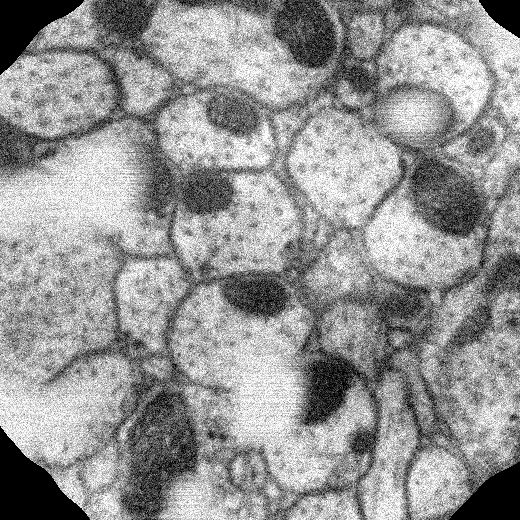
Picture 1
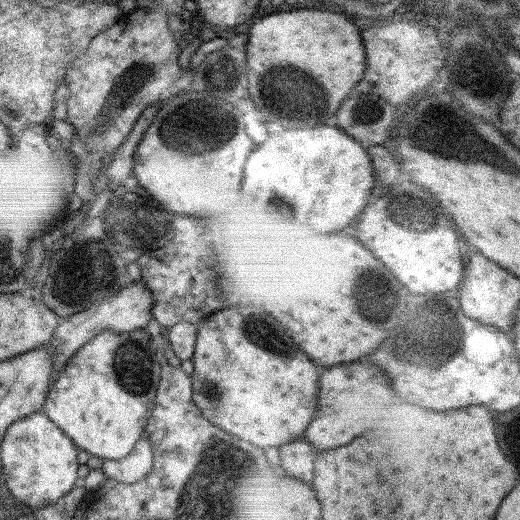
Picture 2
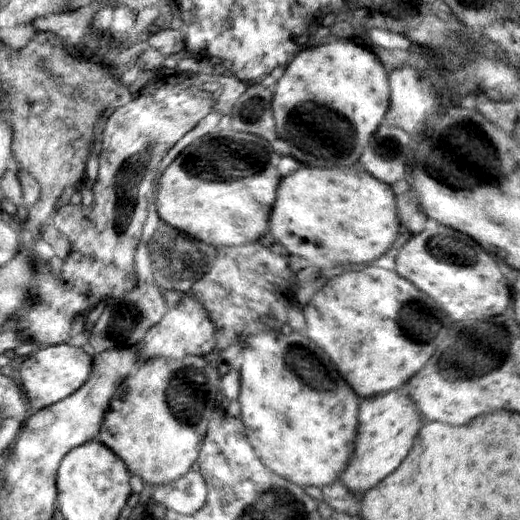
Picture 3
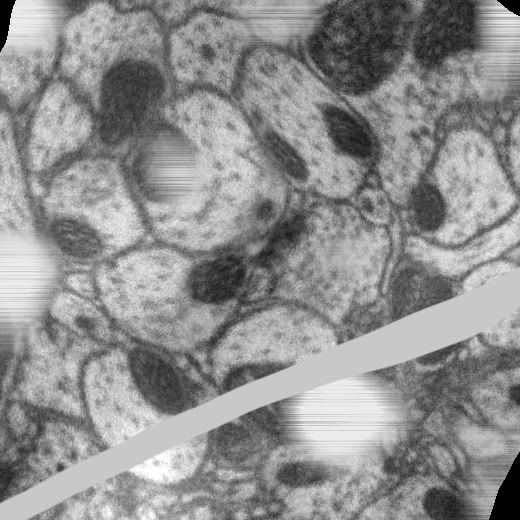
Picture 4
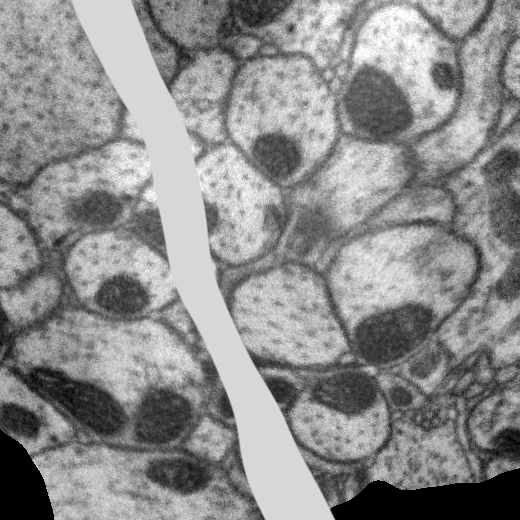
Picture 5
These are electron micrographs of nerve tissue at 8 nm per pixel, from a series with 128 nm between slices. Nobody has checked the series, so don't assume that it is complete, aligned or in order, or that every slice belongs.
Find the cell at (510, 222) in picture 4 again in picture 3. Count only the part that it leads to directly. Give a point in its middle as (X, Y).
(187, 328)

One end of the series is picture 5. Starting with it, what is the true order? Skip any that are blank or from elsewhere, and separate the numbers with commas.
5, 1, 3, 2, 4

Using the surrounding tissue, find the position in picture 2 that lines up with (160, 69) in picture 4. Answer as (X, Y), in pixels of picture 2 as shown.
(409, 364)

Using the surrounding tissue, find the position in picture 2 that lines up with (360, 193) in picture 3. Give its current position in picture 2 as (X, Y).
(322, 152)

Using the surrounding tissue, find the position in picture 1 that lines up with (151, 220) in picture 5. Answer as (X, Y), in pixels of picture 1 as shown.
(199, 197)

